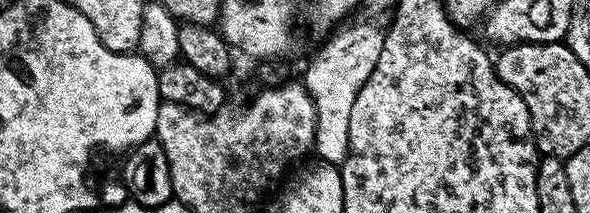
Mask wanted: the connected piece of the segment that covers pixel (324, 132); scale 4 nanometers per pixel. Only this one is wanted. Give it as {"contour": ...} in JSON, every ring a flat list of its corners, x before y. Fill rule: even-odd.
{"contour":[[351,23,348,27,340,26,335,36,316,53,301,76,317,111,317,129,315,130,314,154,322,162,341,165,349,153,349,113,353,109,353,101,357,101,357,93,361,93,361,85,369,81,369,73,377,65,377,57,381,57,384,28,375,23]]}

